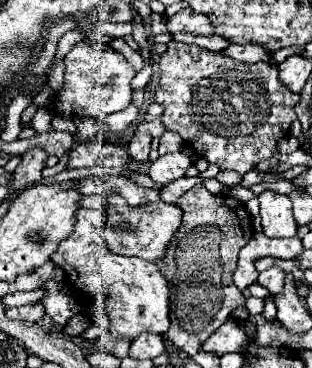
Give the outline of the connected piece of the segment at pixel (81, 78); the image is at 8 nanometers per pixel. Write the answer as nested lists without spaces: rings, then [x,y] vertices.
[[[82,41],[72,47],[72,51],[64,57],[64,85],[52,97],[48,105],[50,111],[62,117],[104,117],[110,113],[118,113],[130,105],[132,87],[130,81],[136,75],[132,65],[124,59],[122,53],[114,51],[104,43]]]

